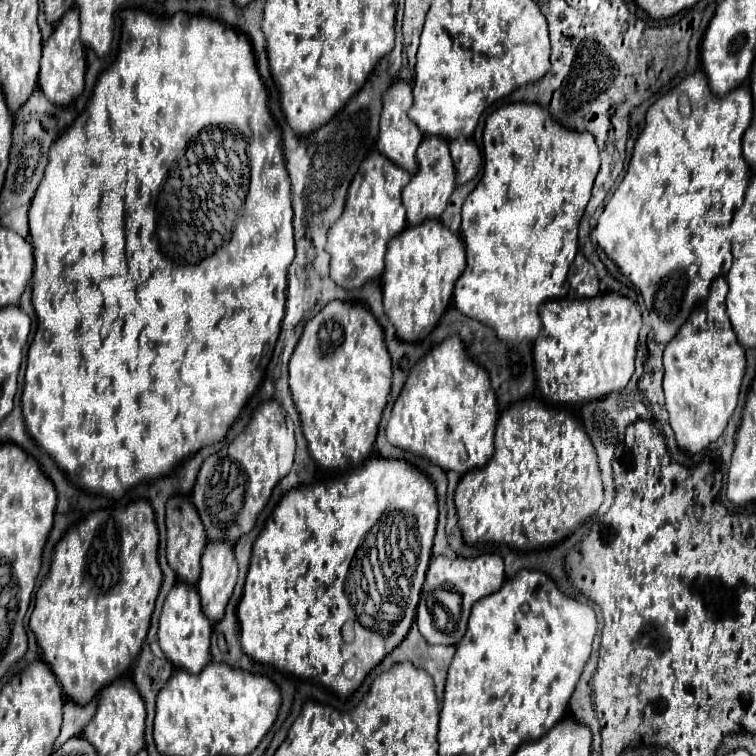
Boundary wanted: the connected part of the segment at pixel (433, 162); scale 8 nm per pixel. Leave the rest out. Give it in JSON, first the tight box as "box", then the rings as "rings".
{"box":[402,135,456,225],"rings":[[[436,135],[424,137],[416,155],[418,155],[418,173],[410,179],[410,183],[404,187],[404,193],[402,193],[408,225],[418,225],[424,219],[438,219],[442,211],[446,209],[446,203],[456,187],[454,167],[452,167],[446,139],[436,137]]]}

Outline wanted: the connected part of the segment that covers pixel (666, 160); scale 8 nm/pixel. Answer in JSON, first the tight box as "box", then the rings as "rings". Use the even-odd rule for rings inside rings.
{"box":[594,71,752,343],"rings":[[[696,71],[694,75],[686,77],[682,83],[678,83],[670,93],[660,97],[648,109],[648,113],[646,113],[646,127],[644,127],[644,131],[640,133],[640,137],[638,137],[638,141],[634,145],[634,153],[632,153],[628,171],[626,171],[624,179],[620,181],[618,189],[614,191],[614,195],[610,197],[610,201],[606,203],[604,211],[598,217],[598,223],[594,227],[594,237],[596,237],[598,245],[604,249],[604,253],[618,265],[622,275],[628,277],[634,283],[634,287],[640,289],[640,293],[644,297],[644,303],[648,307],[648,313],[650,313],[650,323],[652,323],[652,333],[654,333],[654,341],[656,343],[672,341],[674,335],[678,333],[678,329],[690,317],[692,309],[700,301],[706,299],[710,283],[716,277],[720,277],[720,271],[722,271],[722,275],[726,275],[728,269],[732,269],[734,255],[732,255],[732,227],[730,227],[730,221],[732,221],[734,211],[738,207],[742,207],[742,203],[744,203],[744,191],[746,191],[748,175],[750,175],[748,165],[746,165],[746,161],[742,157],[742,135],[744,135],[746,127],[750,125],[750,119],[752,119],[752,99],[750,99],[750,89],[748,87],[742,85],[742,87],[736,87],[734,91],[730,91],[724,97],[716,97],[716,95],[710,93],[706,75],[702,71]]]}

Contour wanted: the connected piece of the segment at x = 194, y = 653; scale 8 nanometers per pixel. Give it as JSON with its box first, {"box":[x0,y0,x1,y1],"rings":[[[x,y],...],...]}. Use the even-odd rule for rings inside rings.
{"box":[158,583,212,673],"rings":[[[178,583],[164,601],[160,625],[158,625],[158,643],[164,655],[178,667],[190,673],[198,673],[210,663],[210,635],[212,623],[202,613],[198,591],[192,585]]]}

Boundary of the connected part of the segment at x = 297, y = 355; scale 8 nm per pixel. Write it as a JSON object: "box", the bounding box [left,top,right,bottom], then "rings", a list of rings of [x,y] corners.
{"box":[290,301,392,469],"rings":[[[330,301],[316,317],[312,317],[290,359],[290,391],[300,415],[308,451],[324,469],[352,469],[362,465],[376,441],[378,423],[386,407],[392,385],[392,361],[384,343],[382,327],[372,311],[362,303]]]}

